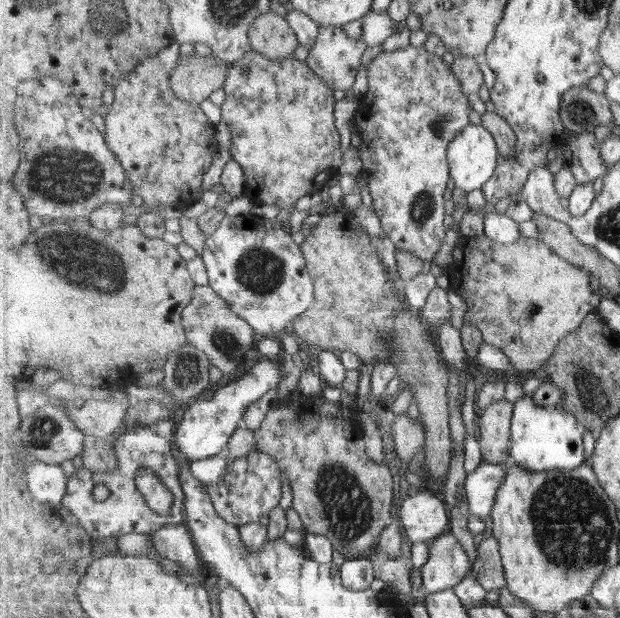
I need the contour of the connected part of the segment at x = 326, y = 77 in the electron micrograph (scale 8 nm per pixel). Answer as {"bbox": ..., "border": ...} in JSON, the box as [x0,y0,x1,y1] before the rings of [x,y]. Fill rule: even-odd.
{"bbox":[307,26,368,93],"border":[[[320,26],[315,43],[309,49],[307,58],[311,70],[314,70],[333,90],[341,90],[344,93],[351,90],[355,85],[355,77],[357,71],[361,69],[361,59],[368,45],[363,40],[349,37],[344,26]]]}

